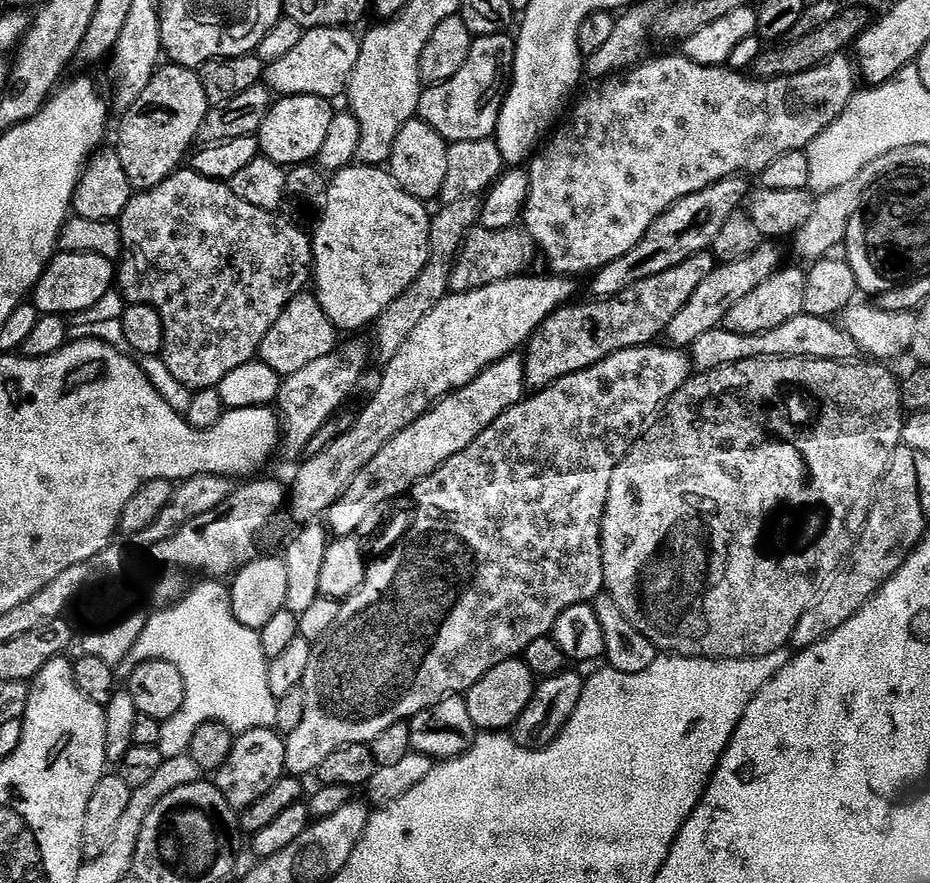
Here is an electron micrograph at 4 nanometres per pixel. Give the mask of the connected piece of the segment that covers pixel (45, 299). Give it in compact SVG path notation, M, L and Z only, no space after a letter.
M57 251L46 266L34 289L34 303L41 314L67 317L68 312L88 312L108 296L118 280L118 268L113 261L98 258L98 254L70 254Z

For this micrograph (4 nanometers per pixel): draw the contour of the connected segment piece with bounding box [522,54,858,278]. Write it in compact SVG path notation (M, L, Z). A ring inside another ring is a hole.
M683 54L660 56L657 60L652 59L645 59L629 71L597 83L600 85L576 109L574 109L575 107L571 109L572 117L568 121L565 119L555 129L551 139L537 151L527 165L530 194L522 213L522 227L538 249L539 255L541 252L548 259L548 264L552 267L549 269L553 273L569 278L580 278L583 272L595 274L610 262L614 262L625 256L630 250L634 250L634 246L638 246L638 242L644 237L646 230L650 230L652 223L667 208L674 206L682 198L695 192L701 192L702 189L708 188L711 184L717 184L727 176L764 172L766 166L770 166L770 162L774 162L774 158L782 158L782 154L805 151L808 144L814 142L814 138L818 138L818 134L822 134L822 130L829 128L844 113L846 106L858 91L857 66L844 54L831 56L827 64L822 64L814 70L806 70L802 74L793 76L779 76L773 80L753 78L744 72L734 72L727 66L715 68L699 64Z

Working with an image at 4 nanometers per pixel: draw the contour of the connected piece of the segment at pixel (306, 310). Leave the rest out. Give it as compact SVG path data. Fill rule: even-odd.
M303 292L289 302L278 322L267 332L258 356L264 364L269 365L281 376L297 373L303 367L316 362L318 358L335 351L338 346L336 336L338 337L338 330L322 310L320 300L313 293Z

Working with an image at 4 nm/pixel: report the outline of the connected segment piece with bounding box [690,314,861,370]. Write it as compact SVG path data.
M801 314L790 318L790 322L782 322L782 326L774 326L774 330L766 330L762 334L734 334L723 326L702 334L690 345L690 359L697 369L711 370L721 368L743 360L758 360L761 356L808 357L810 359L826 359L838 361L855 361L861 355L860 347L850 338L850 334L835 319L814 317Z

